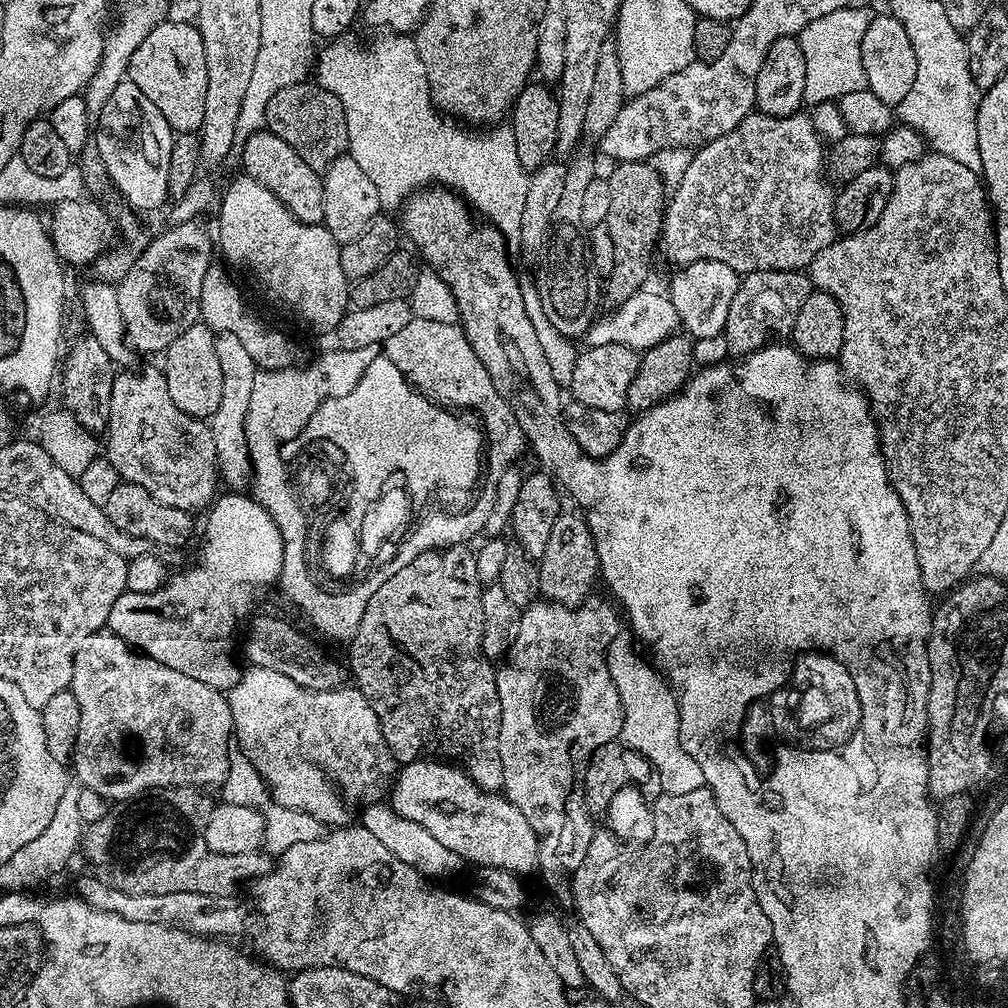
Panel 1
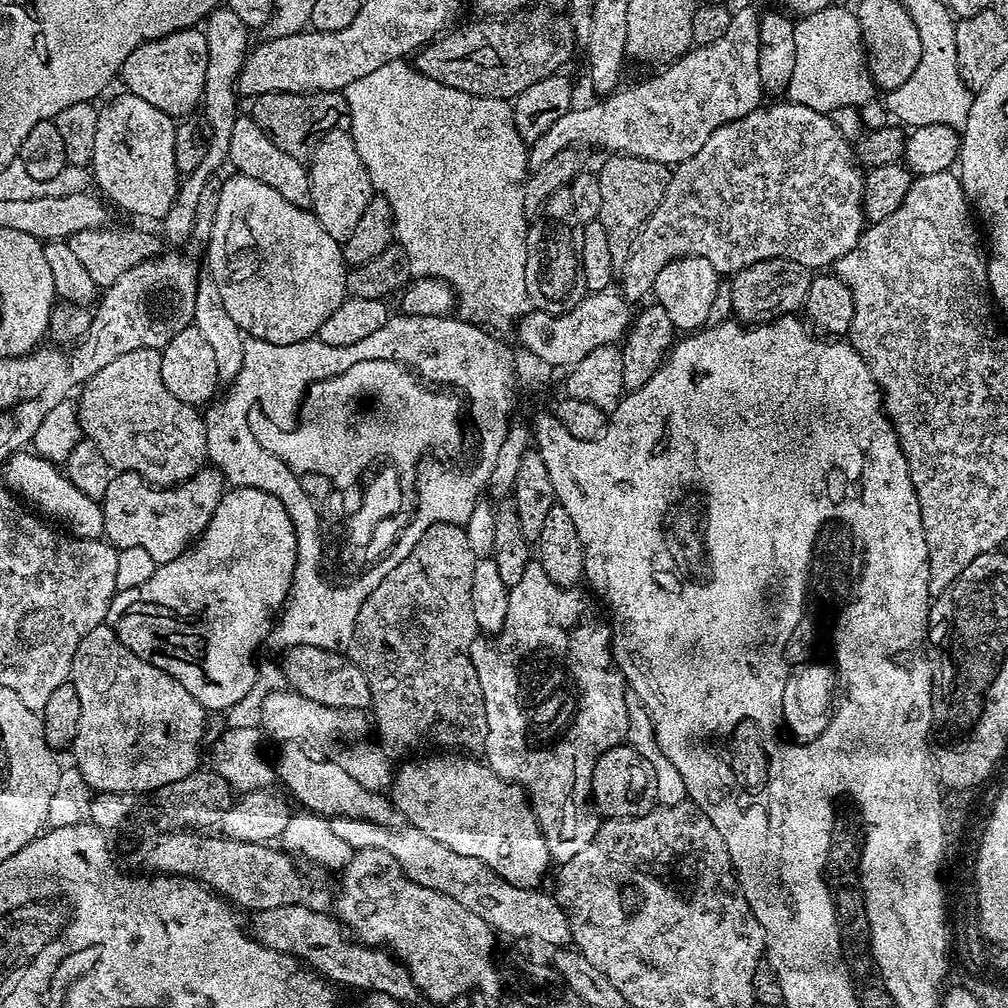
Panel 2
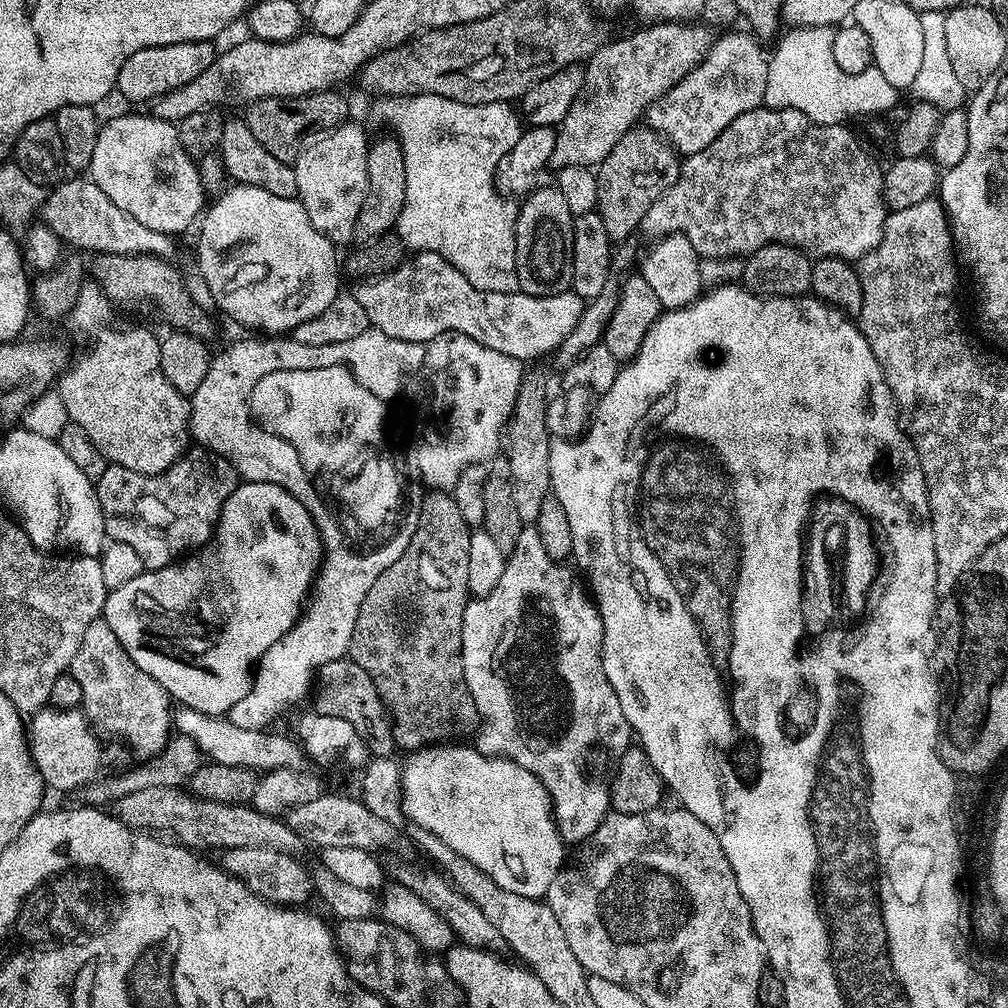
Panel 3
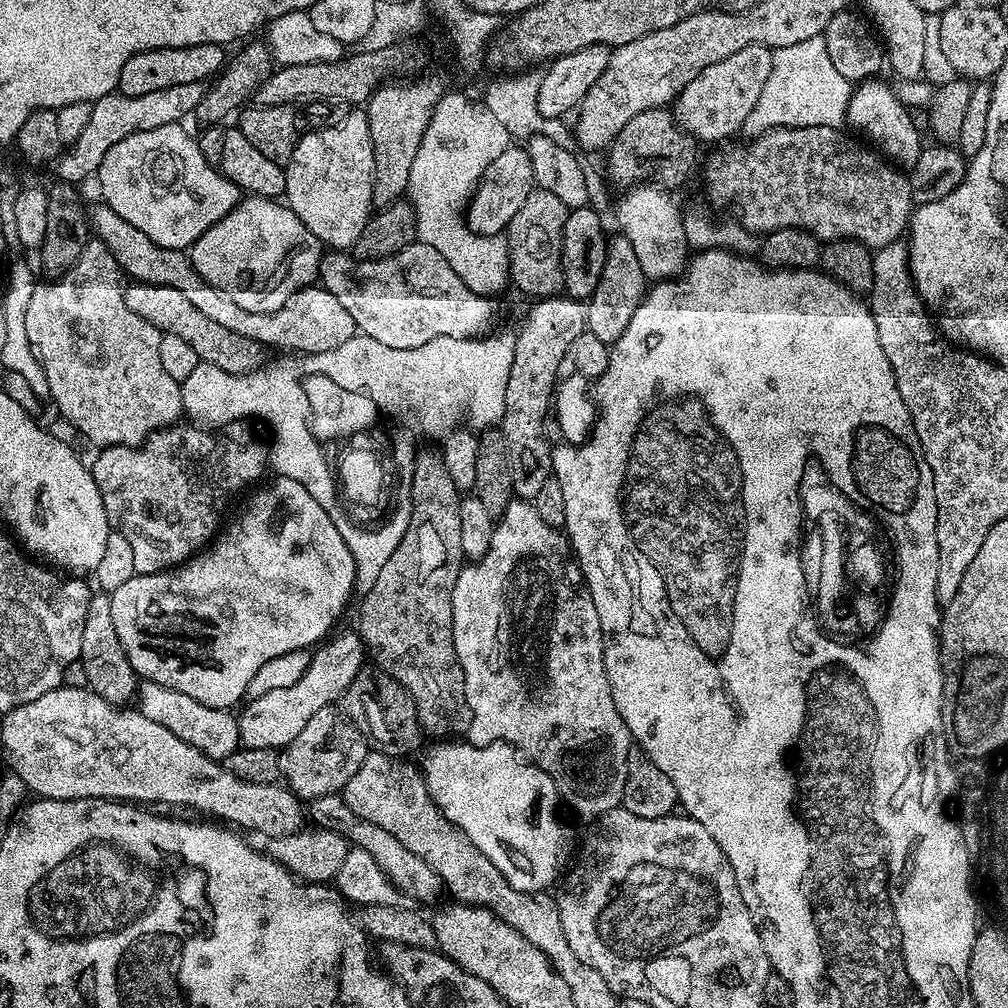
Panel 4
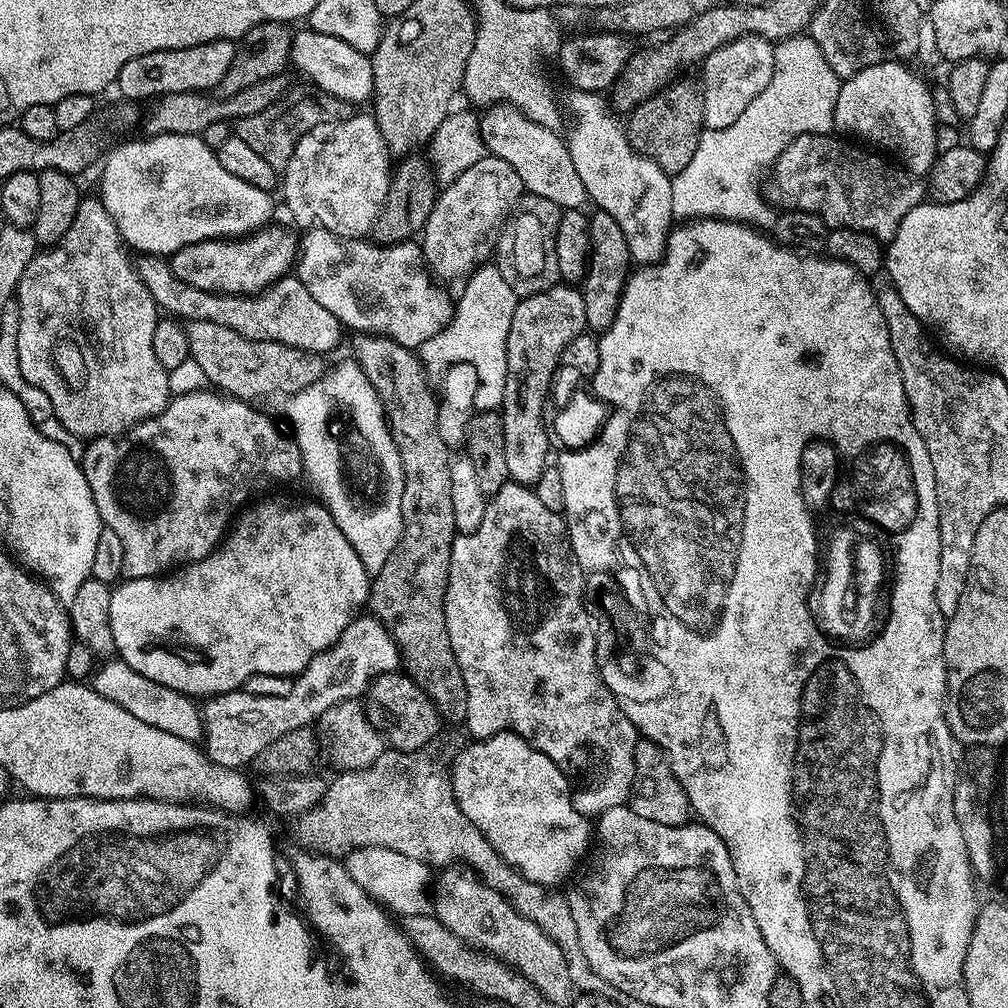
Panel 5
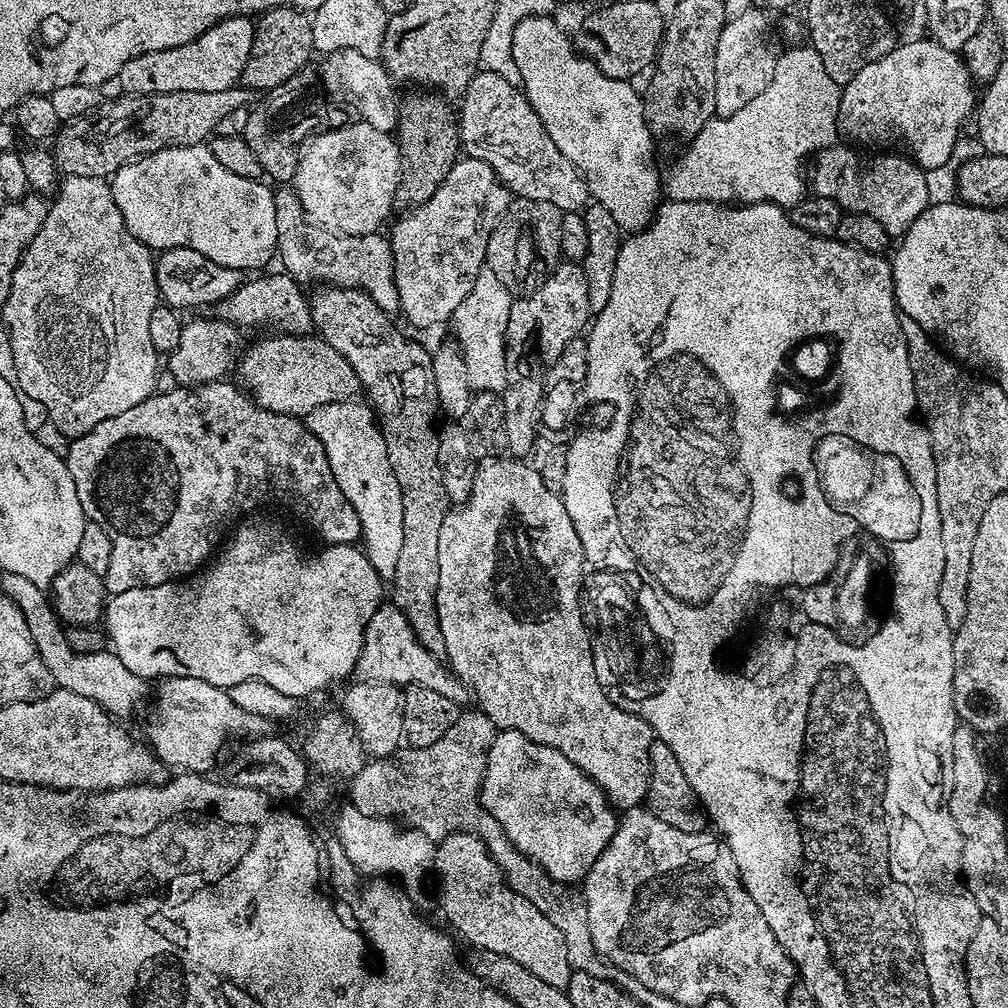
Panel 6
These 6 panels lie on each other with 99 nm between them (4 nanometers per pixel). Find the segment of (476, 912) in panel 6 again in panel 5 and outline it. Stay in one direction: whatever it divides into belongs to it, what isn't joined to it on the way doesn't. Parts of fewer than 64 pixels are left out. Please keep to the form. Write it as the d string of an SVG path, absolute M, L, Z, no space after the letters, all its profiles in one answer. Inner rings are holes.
M449 866L439 873L434 880L432 897L434 914L458 938L462 938L472 948L481 948L504 964L516 968L550 1002L557 1006L571 1005L574 989L570 982L570 970L558 942L554 942L530 918L518 914L514 906L500 892L486 886L479 876L467 866Z

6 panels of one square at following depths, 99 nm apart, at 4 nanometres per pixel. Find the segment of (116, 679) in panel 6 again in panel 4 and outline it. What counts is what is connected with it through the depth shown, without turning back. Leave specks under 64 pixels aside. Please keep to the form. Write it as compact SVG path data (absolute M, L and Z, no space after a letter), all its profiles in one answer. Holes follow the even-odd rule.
M144 680L138 688L138 710L150 722L158 722L165 730L170 730L182 742L190 742L198 751L206 753L211 760L224 761L231 752L241 747L240 725L231 711L223 708L202 706L202 702L194 702L190 694L181 694L179 690L170 690L166 686L156 684L153 680Z

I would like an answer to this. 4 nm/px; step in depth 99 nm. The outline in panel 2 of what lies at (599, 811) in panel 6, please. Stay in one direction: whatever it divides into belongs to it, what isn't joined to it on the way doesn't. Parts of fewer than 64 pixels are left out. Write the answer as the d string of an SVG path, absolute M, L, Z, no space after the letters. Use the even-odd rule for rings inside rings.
M464 754L436 755L440 756L409 759L404 762L409 764L395 769L390 799L401 817L411 827L422 830L422 834L442 842L442 846L486 862L506 882L519 888L537 887L548 872L550 857L524 789L494 774L479 759Z

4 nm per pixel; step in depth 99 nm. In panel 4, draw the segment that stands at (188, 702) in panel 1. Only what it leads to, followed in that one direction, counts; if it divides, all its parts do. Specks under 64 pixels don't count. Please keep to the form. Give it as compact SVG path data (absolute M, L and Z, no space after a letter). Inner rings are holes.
M93 595L90 606L88 607L88 617L84 623L84 629L82 630L82 650L80 651L78 663L86 670L86 678L88 679L87 687L97 692L106 702L120 706L128 702L124 700L130 699L131 696L133 699L133 697L137 695L138 677L126 658L126 650L122 650L122 642L118 642L118 630L114 630L114 618L110 614L111 601L111 595Z

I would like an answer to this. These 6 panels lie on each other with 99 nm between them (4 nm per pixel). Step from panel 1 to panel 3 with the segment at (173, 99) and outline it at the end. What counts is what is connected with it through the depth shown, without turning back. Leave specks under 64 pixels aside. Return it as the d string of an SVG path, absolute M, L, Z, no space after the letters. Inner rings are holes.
M210 40L198 42L178 42L170 46L150 46L146 50L138 50L138 54L130 54L126 62L122 62L122 70L118 70L116 88L128 100L157 100L170 90L178 90L190 82L190 78L198 78L206 66L215 62L218 55L217 45Z

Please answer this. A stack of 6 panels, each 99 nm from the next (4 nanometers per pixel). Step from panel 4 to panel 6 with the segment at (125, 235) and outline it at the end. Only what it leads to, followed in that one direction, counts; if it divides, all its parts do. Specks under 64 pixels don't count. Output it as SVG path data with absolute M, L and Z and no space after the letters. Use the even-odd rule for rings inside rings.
M277 270L273 276L260 276L257 280L245 279L240 287L215 305L214 312L227 324L235 324L241 329L260 328L263 324L273 324L273 329L289 336L306 336L313 331L312 306L309 297L300 290L301 285L283 271Z

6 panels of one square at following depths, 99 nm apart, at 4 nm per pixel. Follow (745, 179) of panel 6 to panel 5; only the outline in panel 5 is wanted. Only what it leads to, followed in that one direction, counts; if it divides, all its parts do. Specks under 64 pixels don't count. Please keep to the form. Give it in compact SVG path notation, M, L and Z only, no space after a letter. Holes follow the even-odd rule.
M801 34L791 36L788 40L779 41L774 47L774 74L770 78L770 86L766 86L766 90L762 90L762 94L758 94L758 98L754 98L754 102L750 102L750 106L746 106L746 110L742 110L742 114L738 114L738 122L725 128L705 128L698 138L698 146L694 149L694 155L690 157L690 162L686 162L686 166L682 166L682 170L678 170L672 176L672 214L677 221L687 222L697 218L701 220L733 220L739 224L750 224L753 228L768 230L776 223L778 215L777 209L760 193L760 175L765 175L766 170L771 169L776 163L776 159L782 154L782 150L786 150L786 146L790 146L790 142L794 142L794 138L799 136L809 136L810 134L818 134L819 136L831 133L834 128L834 106L838 102L838 90L840 89L841 77L834 74L834 70L830 70L830 62L826 62L826 58L822 58L822 50L818 50L818 42L814 42L814 38L810 34Z

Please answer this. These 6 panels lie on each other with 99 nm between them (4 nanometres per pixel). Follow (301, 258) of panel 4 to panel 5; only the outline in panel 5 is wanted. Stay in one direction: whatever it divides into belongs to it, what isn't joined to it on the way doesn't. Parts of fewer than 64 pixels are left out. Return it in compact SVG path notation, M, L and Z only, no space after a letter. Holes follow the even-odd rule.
M272 222L263 228L257 228L254 232L249 232L247 236L194 242L182 250L173 252L170 263L172 272L178 279L190 286L198 286L198 290L227 292L230 296L251 296L263 292L274 281L289 275L293 271L297 255L298 236L295 236L290 229L279 228L276 222Z

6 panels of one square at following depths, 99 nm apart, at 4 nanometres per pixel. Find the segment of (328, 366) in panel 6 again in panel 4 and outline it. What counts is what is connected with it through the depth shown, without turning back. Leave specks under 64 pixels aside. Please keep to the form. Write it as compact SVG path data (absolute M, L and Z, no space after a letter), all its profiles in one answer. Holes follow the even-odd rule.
M132 282L125 287L124 297L134 314L146 318L146 322L150 322L150 326L154 326L162 334L174 334L174 338L183 338L203 363L217 364L222 370L239 376L245 376L261 367L261 344L250 338L242 338L242 334L234 334L234 330L224 328L219 322L213 322L178 290L170 286Z

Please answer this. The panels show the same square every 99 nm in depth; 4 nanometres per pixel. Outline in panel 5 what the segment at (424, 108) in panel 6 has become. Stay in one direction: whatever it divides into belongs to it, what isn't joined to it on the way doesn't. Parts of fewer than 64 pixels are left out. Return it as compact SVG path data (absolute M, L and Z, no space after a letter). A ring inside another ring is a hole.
M409 154L395 165L386 202L382 202L382 210L370 233L371 239L378 244L401 244L403 240L419 237L424 231L424 223L430 218L430 210L438 195L438 181L429 157L420 155Z

